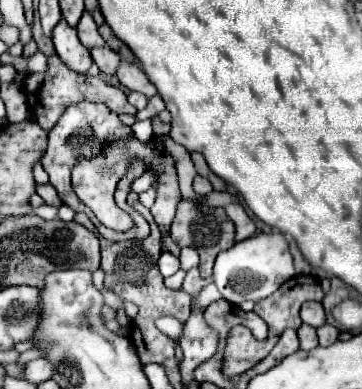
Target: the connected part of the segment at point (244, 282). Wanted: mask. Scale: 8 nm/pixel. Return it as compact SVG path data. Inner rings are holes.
M281 232L257 234L243 242L237 242L233 248L221 252L215 260L213 282L217 284L223 298L231 304L239 304L245 300L263 300L271 296L279 286L295 276L293 256L289 252L289 242Z

